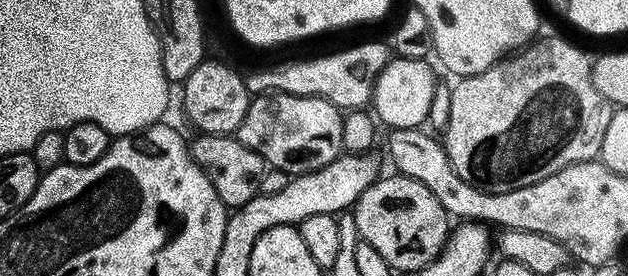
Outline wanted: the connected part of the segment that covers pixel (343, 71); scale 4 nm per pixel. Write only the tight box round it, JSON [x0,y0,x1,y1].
[246,42,389,111]

